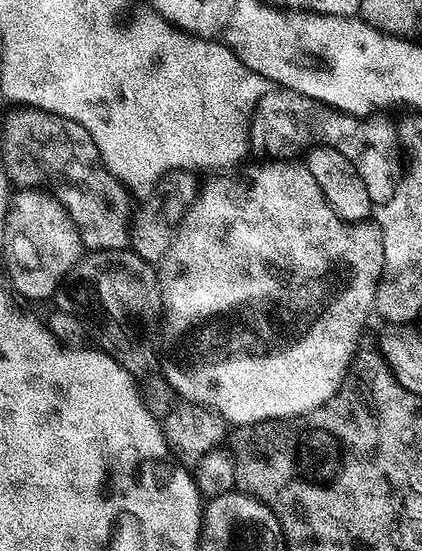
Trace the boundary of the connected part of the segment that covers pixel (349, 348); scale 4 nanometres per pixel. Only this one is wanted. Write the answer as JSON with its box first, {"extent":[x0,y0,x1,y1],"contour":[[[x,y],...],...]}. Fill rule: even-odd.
{"extent":[158,161,384,427],"contour":[[[260,161],[257,167],[247,167],[240,169],[245,171],[217,174],[217,179],[210,180],[197,193],[196,200],[187,204],[175,228],[172,246],[168,248],[162,263],[160,299],[158,295],[159,306],[168,310],[170,339],[178,348],[170,357],[165,379],[181,400],[193,406],[207,407],[223,417],[227,424],[236,427],[268,419],[292,419],[309,415],[340,389],[359,348],[360,335],[369,317],[373,316],[377,285],[384,271],[384,246],[375,222],[347,223],[345,219],[339,219],[334,209],[330,209],[326,197],[322,197],[322,189],[318,189],[318,181],[310,177],[307,166],[300,164],[299,167],[296,161]]]}

